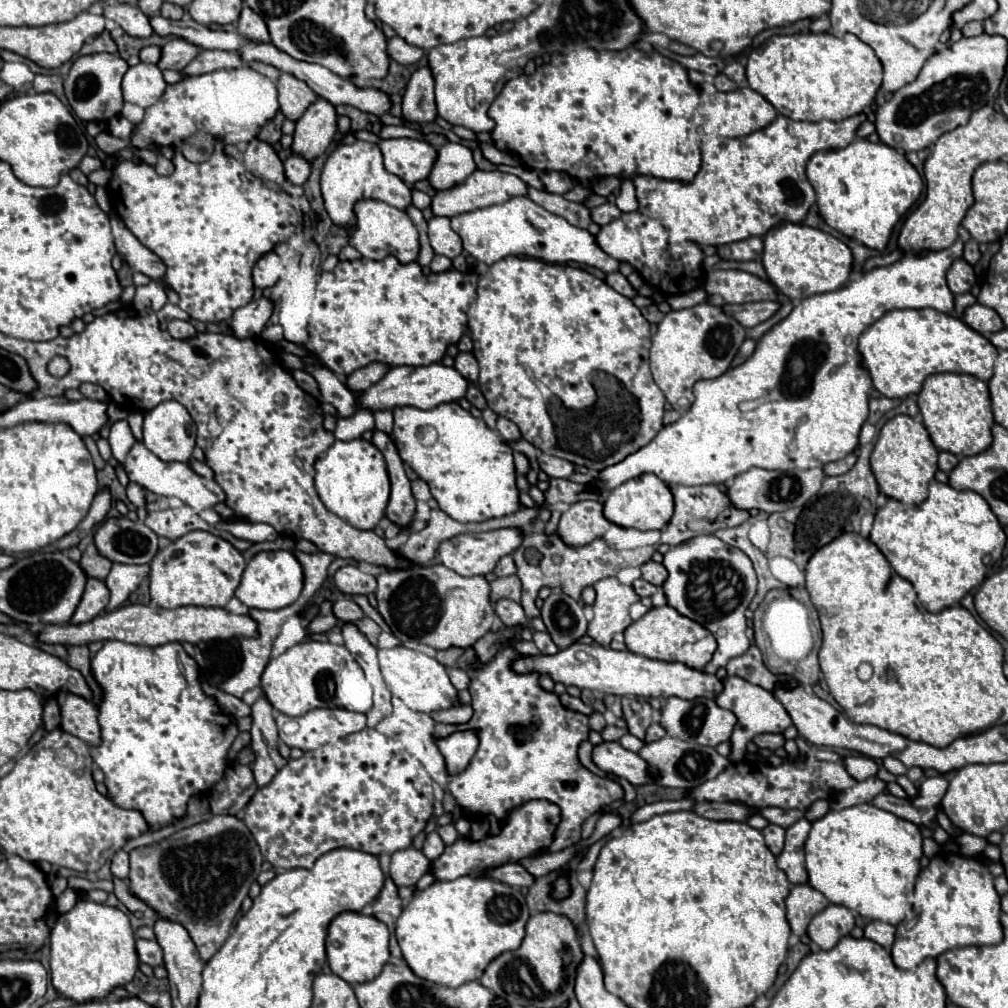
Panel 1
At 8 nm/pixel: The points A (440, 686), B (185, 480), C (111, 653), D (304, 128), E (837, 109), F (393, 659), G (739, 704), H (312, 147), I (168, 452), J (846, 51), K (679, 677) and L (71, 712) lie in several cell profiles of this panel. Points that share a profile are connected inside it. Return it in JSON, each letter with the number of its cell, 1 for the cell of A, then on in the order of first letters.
{"A":1,"B":2,"C":3,"D":4,"E":5,"F":1,"G":6,"H":4,"I":7,"J":5,"K":8,"L":9}

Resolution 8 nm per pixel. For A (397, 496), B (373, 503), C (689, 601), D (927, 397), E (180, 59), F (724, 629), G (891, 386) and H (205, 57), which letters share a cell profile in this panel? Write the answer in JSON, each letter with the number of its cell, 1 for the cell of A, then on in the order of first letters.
{"A":1,"B":2,"C":3,"D":4,"E":5,"F":3,"G":6,"H":7}

